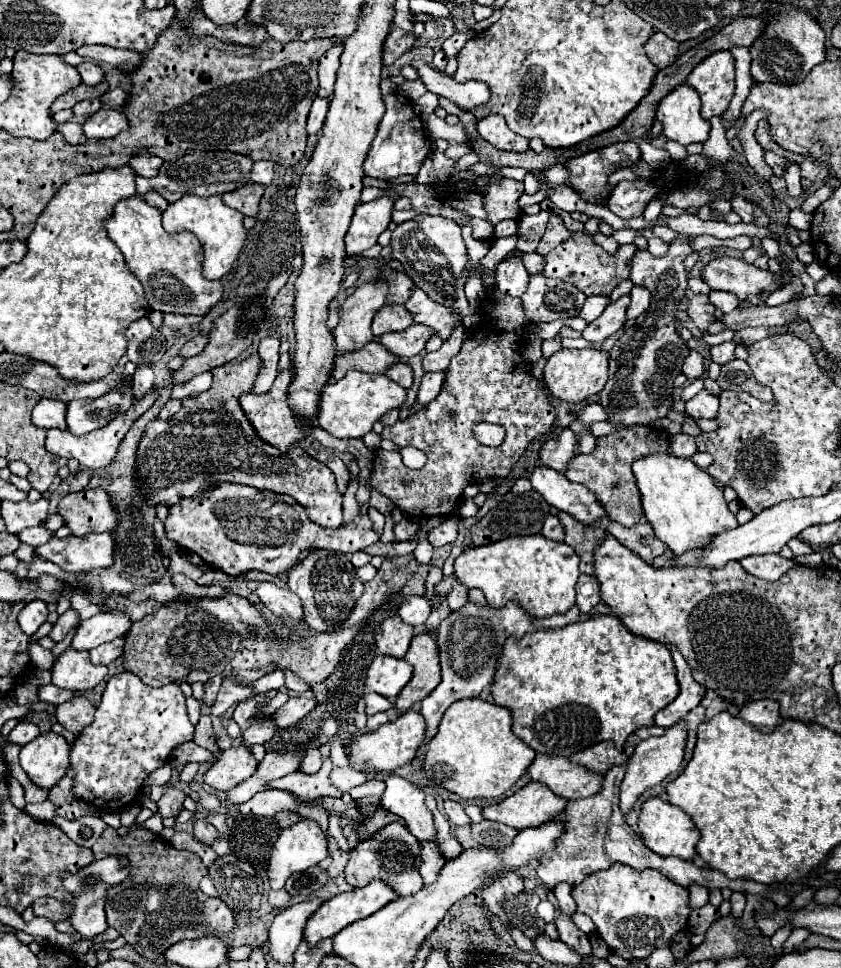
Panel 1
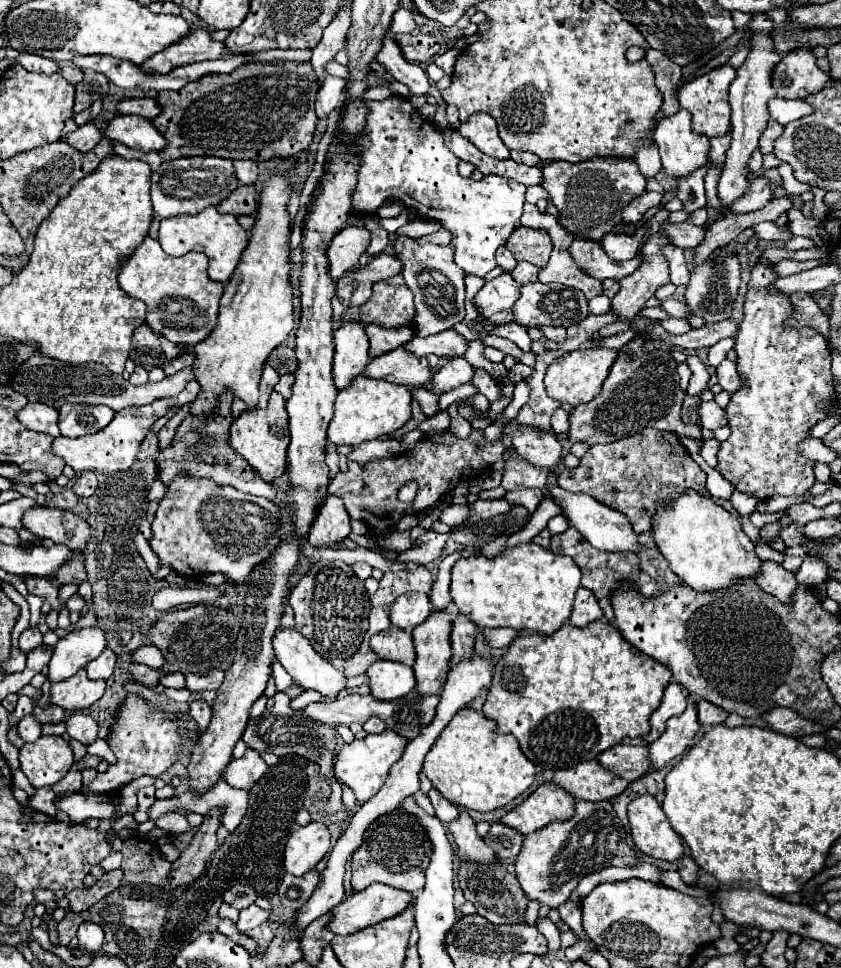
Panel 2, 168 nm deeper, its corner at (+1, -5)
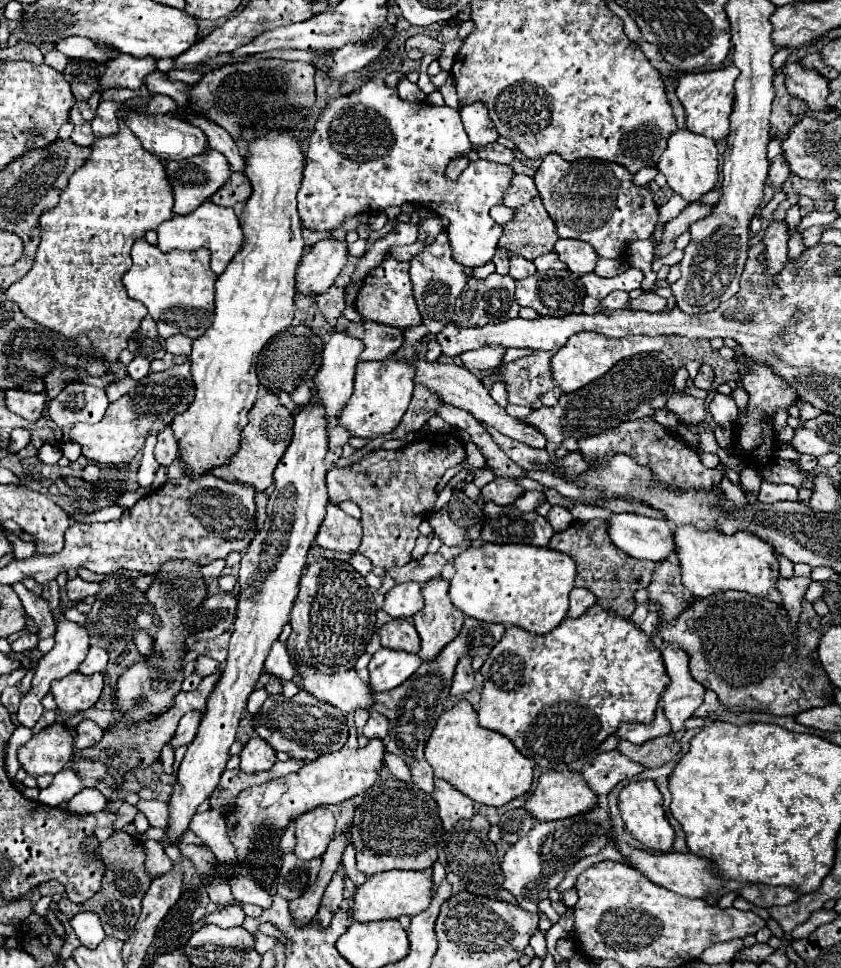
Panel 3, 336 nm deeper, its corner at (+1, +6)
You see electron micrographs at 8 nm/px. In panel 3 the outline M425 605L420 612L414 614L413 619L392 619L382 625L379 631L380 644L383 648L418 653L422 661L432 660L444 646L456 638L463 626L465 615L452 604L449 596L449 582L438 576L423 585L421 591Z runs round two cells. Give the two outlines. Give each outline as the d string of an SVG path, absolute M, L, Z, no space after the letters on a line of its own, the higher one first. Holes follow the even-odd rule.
M442 576L432 578L426 585L423 585L421 594L425 605L420 612L414 614L413 623L421 640L421 648L417 653L421 660L425 661L435 658L435 655L438 655L444 646L456 638L463 626L465 615L452 604L449 596L449 582Z
M392 619L382 625L379 631L380 644L383 648L410 652L420 651L421 640L413 619Z

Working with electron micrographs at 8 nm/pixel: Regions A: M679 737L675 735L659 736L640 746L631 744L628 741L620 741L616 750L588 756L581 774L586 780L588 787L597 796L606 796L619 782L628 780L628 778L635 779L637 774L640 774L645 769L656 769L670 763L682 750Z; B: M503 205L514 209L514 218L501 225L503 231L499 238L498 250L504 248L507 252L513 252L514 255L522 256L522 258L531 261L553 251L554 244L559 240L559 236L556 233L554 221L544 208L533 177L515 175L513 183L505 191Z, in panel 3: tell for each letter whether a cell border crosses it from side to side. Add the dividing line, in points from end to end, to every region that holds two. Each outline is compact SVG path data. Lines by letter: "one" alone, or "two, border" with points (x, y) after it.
A: two, border (617, 748), (631, 758), (645, 768)
B: two, border (538, 196), (534, 195), (514, 209)

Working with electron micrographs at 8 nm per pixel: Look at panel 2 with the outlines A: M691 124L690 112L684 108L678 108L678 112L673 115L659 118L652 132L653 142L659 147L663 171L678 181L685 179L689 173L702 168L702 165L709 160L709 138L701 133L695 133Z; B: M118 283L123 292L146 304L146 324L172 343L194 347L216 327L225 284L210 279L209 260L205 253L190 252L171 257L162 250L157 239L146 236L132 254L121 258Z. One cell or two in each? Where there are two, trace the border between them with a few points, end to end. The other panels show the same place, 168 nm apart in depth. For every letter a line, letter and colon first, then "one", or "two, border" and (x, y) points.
A: one
B: one

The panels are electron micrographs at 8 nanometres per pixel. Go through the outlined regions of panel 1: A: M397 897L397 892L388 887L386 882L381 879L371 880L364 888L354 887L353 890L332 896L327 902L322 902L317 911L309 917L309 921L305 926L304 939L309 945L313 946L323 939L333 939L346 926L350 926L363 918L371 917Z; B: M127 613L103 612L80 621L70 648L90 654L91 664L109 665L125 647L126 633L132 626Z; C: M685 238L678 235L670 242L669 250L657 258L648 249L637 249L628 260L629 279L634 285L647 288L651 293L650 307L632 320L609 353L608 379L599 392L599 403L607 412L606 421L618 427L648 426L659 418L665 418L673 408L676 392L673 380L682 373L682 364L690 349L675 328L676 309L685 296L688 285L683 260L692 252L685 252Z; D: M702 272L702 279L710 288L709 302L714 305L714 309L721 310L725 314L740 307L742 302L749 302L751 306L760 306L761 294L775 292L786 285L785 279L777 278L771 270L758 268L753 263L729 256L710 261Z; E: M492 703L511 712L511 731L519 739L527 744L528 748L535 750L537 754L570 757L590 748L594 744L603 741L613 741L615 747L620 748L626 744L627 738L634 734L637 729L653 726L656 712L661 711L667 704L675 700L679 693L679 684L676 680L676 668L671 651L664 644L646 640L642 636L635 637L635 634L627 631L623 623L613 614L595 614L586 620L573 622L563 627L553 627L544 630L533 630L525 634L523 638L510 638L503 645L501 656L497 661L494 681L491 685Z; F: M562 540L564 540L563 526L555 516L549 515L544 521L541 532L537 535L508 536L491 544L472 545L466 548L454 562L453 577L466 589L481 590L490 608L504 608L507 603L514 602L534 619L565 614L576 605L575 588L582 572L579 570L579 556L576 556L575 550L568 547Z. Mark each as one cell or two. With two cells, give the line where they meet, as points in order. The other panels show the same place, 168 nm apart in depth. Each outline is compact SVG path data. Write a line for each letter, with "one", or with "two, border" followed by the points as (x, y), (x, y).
A: one
B: two, border (123, 637), (115, 637), (88, 651)
C: one
D: two, border (710, 290), (728, 291), (740, 302)
E: one
F: two, border (540, 532), (548, 539), (561, 541)

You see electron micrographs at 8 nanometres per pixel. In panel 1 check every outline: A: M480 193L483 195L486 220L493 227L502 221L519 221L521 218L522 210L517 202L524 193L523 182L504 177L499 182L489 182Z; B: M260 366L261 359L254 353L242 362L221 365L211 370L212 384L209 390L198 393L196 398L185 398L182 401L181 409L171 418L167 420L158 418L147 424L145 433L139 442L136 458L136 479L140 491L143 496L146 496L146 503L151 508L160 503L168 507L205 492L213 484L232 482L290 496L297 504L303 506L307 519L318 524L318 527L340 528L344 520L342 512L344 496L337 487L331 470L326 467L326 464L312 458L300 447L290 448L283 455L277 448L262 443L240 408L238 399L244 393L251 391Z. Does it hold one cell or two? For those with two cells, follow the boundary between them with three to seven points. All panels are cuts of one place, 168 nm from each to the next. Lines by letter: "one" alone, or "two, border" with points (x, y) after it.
A: one
B: one

